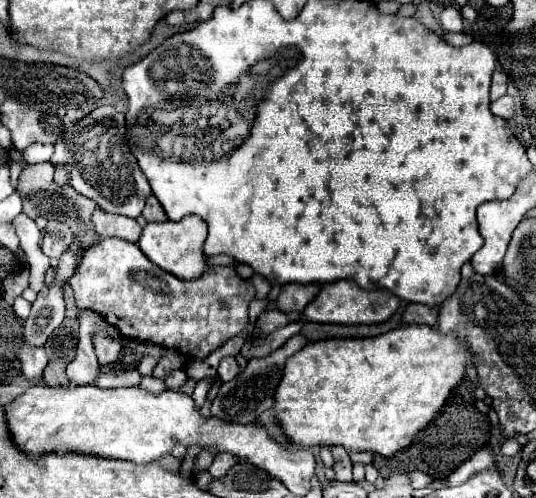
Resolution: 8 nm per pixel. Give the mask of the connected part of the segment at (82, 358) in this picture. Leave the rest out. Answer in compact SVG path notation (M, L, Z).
M83 326L79 330L79 344L77 344L77 356L67 366L67 376L75 384L91 384L93 378L99 372L99 362L91 344L91 332Z

